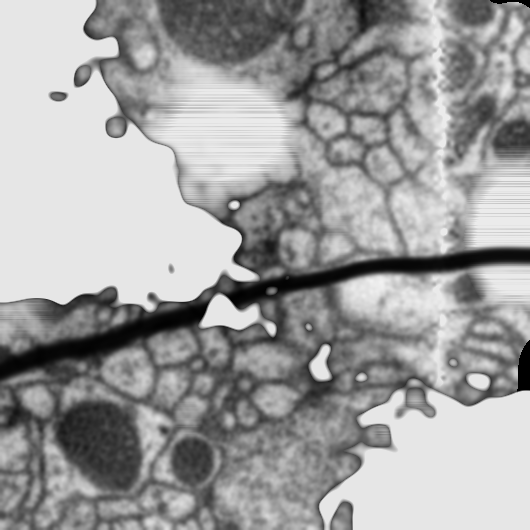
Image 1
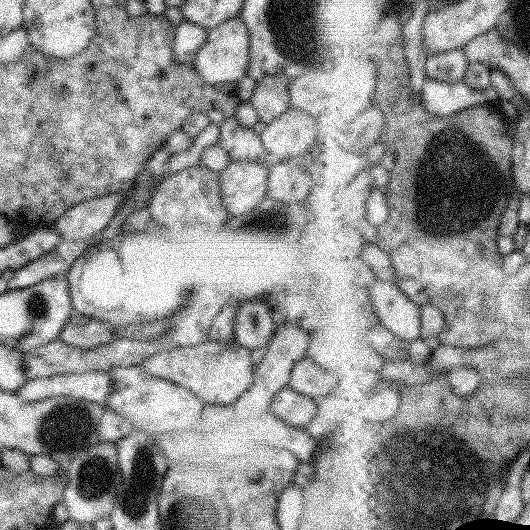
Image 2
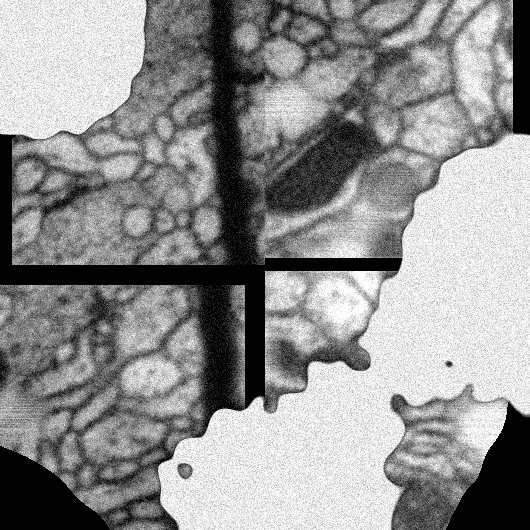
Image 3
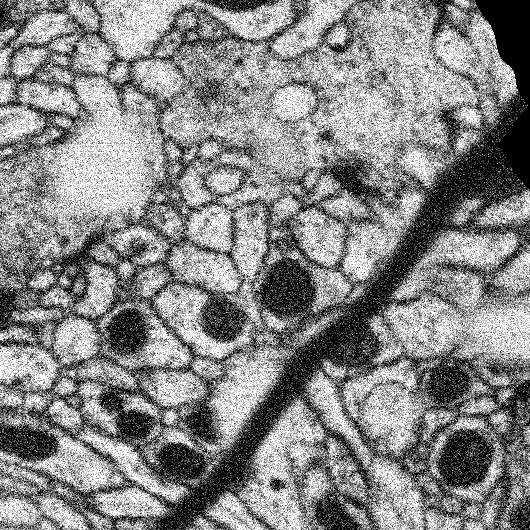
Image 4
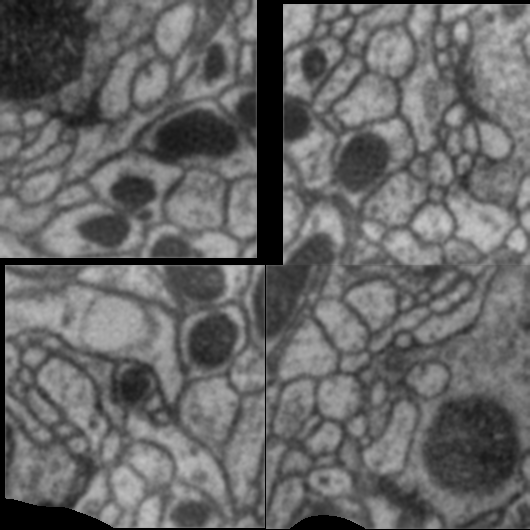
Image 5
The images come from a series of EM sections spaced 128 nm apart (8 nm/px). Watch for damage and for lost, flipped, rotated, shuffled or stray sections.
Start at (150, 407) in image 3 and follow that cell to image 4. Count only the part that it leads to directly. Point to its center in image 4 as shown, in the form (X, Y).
(99, 367)

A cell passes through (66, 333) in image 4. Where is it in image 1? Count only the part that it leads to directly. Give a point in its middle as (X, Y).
(130, 369)

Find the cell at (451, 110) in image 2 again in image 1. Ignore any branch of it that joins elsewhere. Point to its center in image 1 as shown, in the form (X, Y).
(9, 336)

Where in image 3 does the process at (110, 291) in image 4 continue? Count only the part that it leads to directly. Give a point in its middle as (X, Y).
(95, 406)

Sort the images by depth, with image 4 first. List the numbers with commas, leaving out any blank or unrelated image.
4, 3, 5, 1, 2

